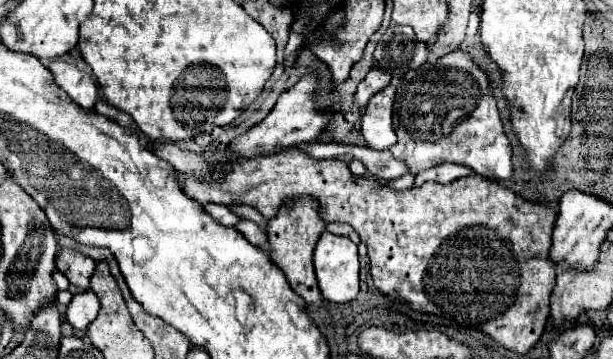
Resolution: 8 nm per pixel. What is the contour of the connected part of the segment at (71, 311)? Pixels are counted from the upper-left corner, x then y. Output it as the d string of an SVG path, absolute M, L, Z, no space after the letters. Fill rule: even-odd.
M86 290L86 292L76 294L76 296L72 298L72 302L70 302L68 308L66 308L66 318L68 318L68 322L70 322L74 328L86 330L88 324L96 318L98 308L100 308L98 296L96 296L92 290Z

